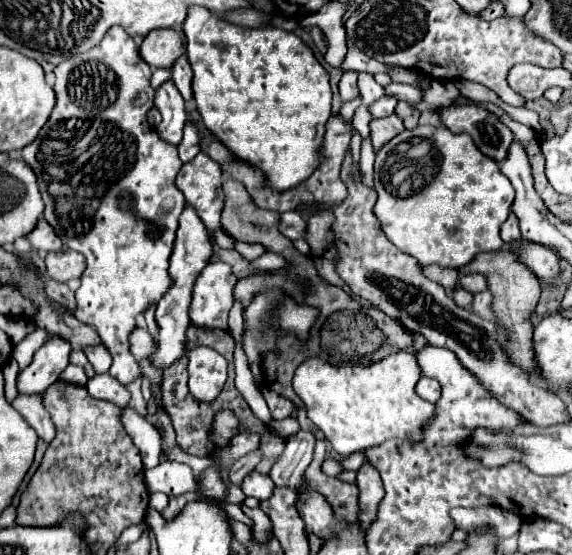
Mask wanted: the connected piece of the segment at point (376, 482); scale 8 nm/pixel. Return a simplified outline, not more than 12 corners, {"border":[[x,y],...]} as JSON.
{"border":[[372,464],[356,472],[358,522],[366,532],[384,496]]}

